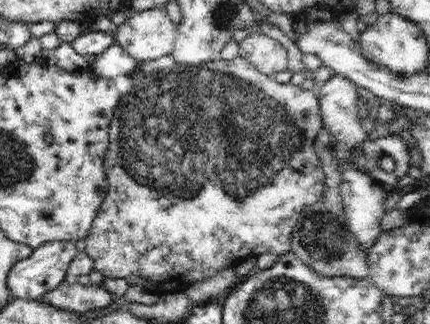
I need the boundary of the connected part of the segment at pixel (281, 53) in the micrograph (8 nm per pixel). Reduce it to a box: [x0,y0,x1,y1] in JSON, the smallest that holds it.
[239,32,288,77]

